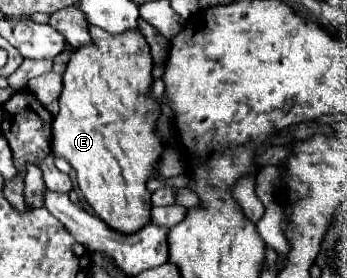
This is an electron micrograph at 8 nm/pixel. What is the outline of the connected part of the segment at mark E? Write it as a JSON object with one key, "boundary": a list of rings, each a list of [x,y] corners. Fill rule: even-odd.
{"boundary":[[[89,26],[91,44],[77,48],[63,72],[63,92],[59,96],[59,114],[53,118],[53,142],[51,152],[55,158],[63,158],[77,172],[77,184],[93,212],[109,224],[113,230],[131,234],[149,224],[151,194],[145,188],[147,178],[155,174],[155,162],[159,160],[163,146],[155,136],[155,122],[159,118],[159,104],[153,102],[147,92],[153,82],[149,44],[139,28],[125,30],[123,34],[107,34],[103,28]]]}

